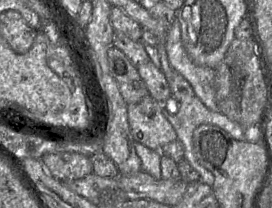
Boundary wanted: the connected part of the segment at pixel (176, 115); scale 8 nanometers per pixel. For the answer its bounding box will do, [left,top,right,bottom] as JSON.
[163,95,245,187]

